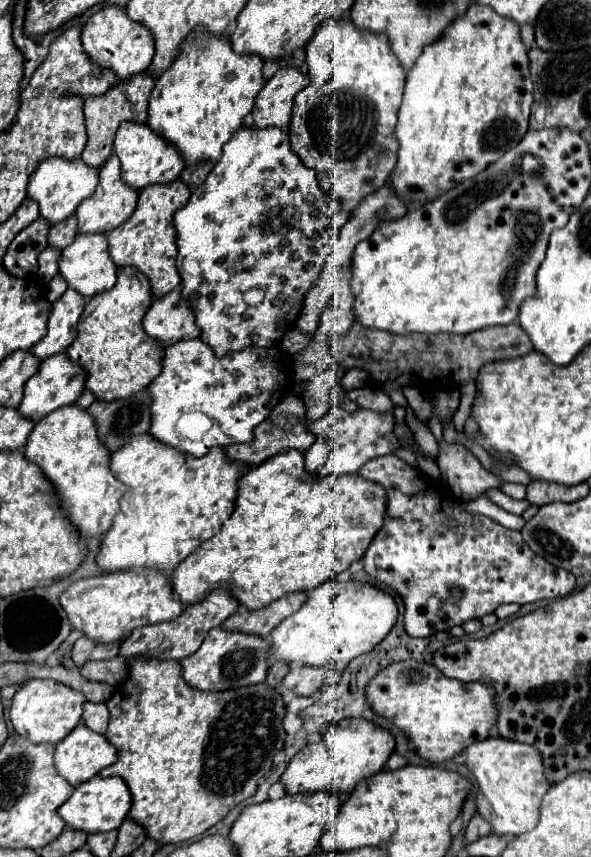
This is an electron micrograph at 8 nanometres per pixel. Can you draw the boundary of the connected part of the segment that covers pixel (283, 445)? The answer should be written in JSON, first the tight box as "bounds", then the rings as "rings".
{"bounds":[224,396,312,468],"rings":[[[286,396],[270,414],[270,418],[266,418],[256,430],[254,430],[254,438],[252,442],[246,442],[246,444],[234,444],[234,446],[228,446],[224,448],[228,460],[236,460],[236,462],[242,462],[246,468],[252,468],[252,466],[258,466],[262,464],[264,460],[276,456],[276,454],[282,454],[286,450],[308,450],[308,446],[312,446],[312,434],[308,434],[308,424],[306,424],[306,416],[304,416],[304,404],[300,398],[296,396]]]}

